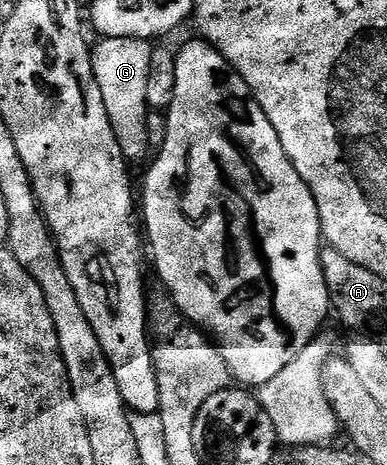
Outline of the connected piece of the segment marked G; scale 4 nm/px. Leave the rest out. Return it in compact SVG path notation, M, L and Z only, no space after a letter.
M102 38L93 45L90 57L92 70L96 74L96 86L100 86L100 95L104 97L104 110L108 110L108 122L116 134L116 142L120 142L120 150L126 155L127 161L142 160L150 148L150 124L146 121L148 109L148 70L152 66L154 48L151 41L136 38Z

